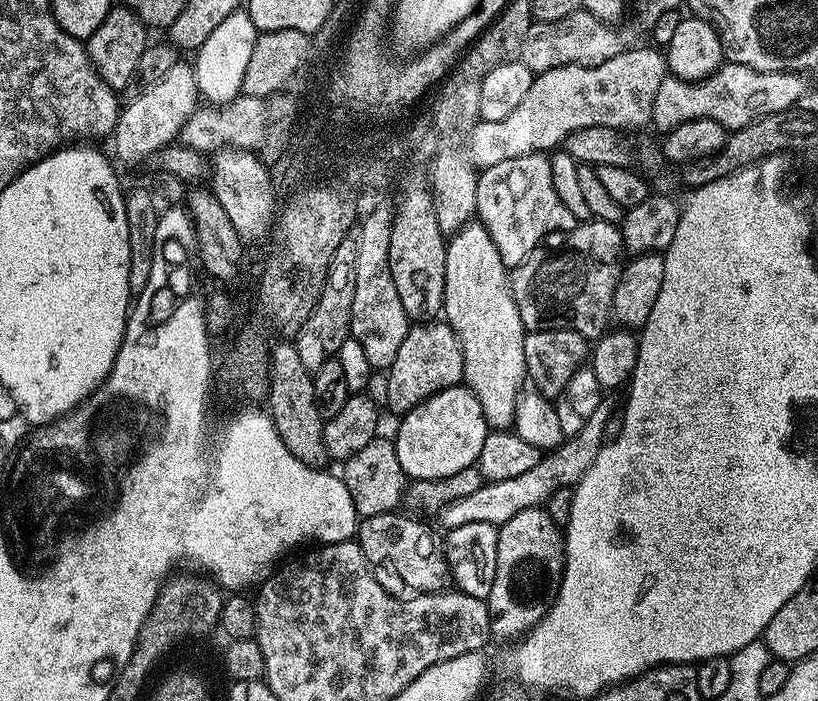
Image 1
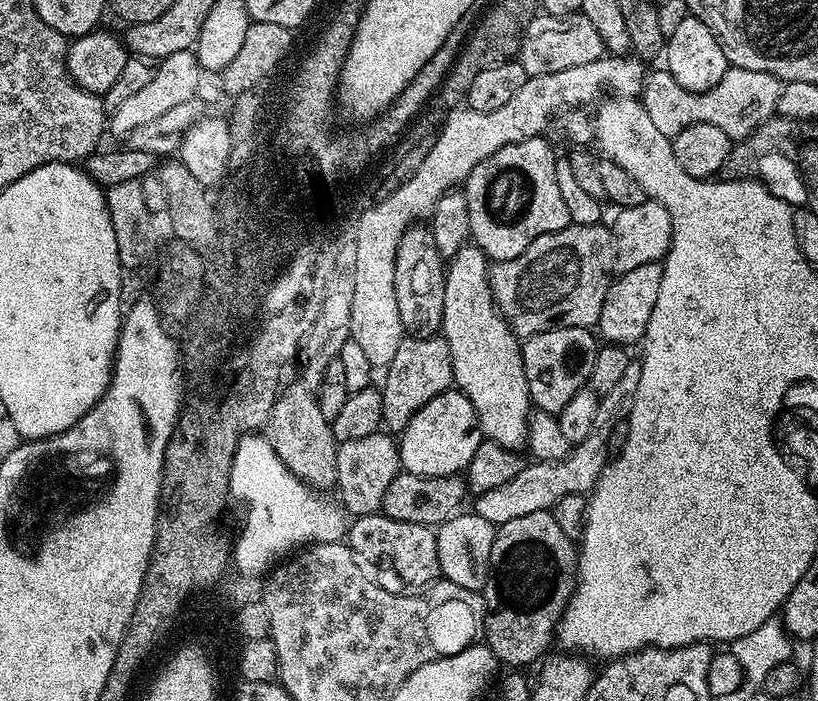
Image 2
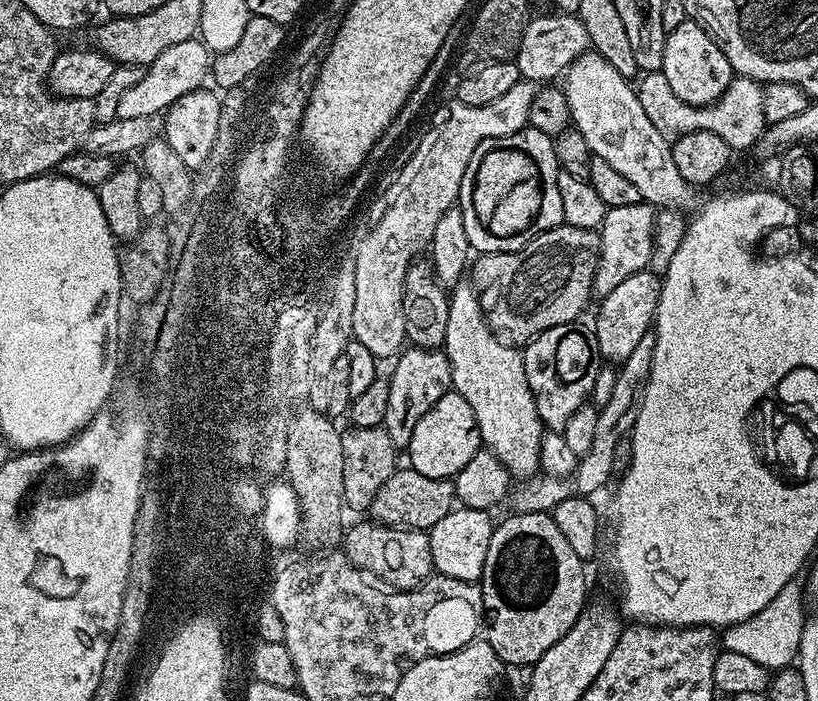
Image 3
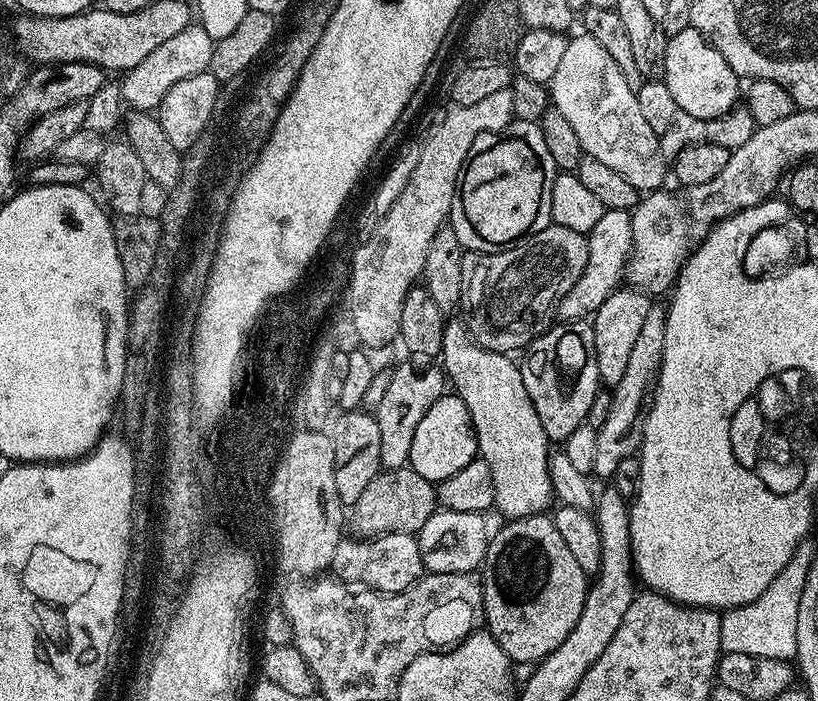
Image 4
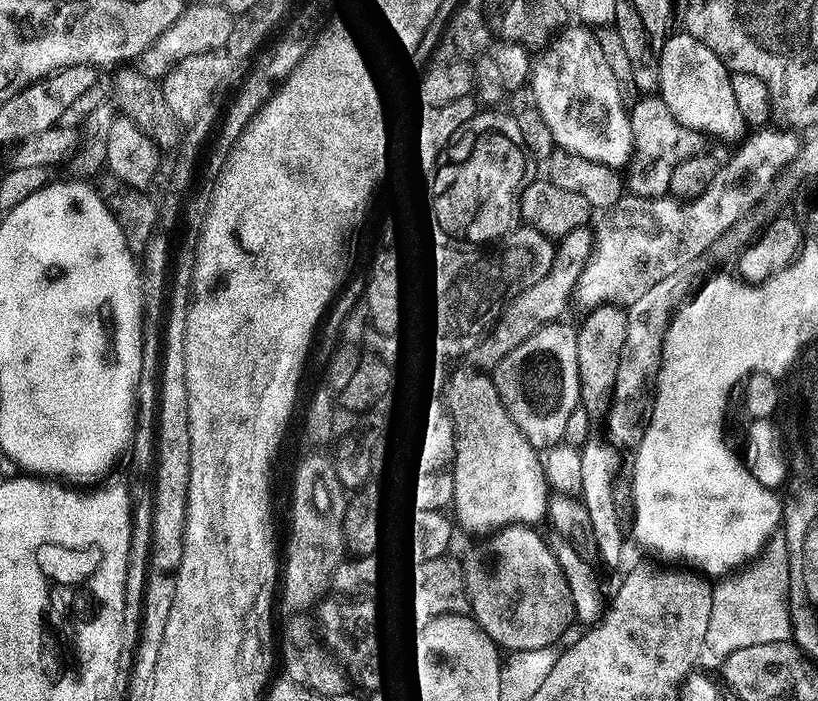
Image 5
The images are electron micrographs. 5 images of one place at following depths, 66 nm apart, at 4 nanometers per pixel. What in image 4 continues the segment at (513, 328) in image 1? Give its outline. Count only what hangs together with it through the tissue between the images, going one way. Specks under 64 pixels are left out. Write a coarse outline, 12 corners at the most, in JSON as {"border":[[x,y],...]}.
{"border":[[445,323],[442,368],[470,410],[504,518],[554,500],[550,441],[519,363]]}

